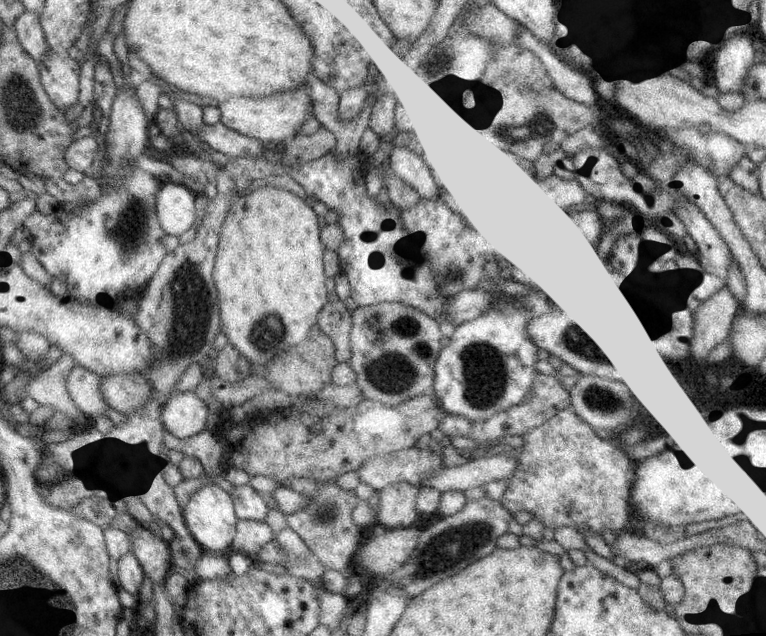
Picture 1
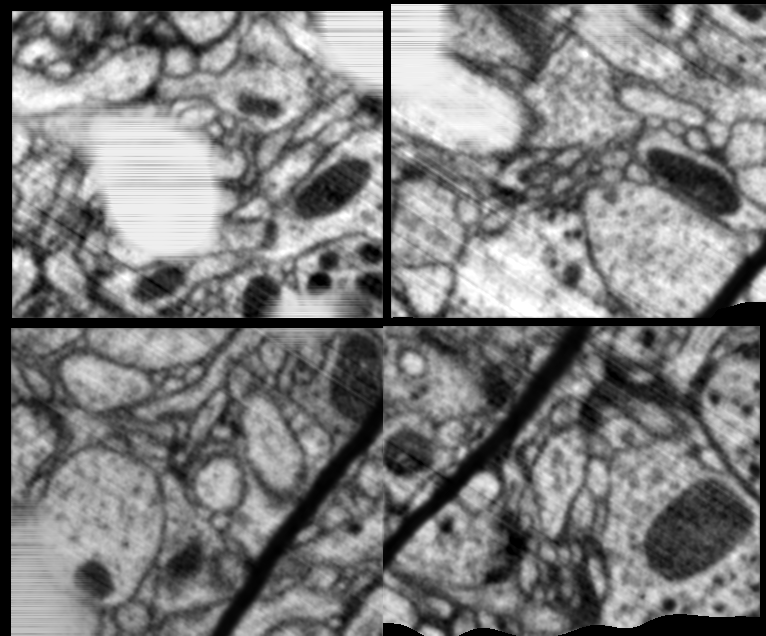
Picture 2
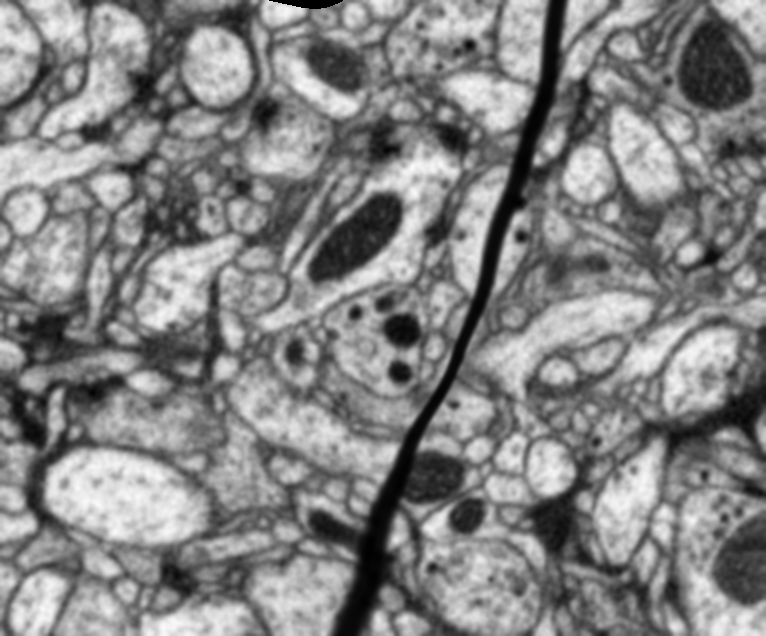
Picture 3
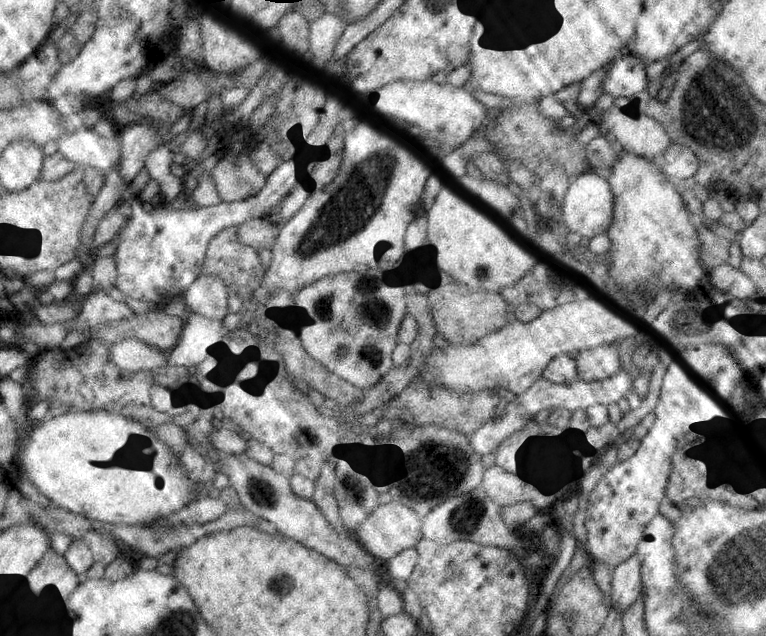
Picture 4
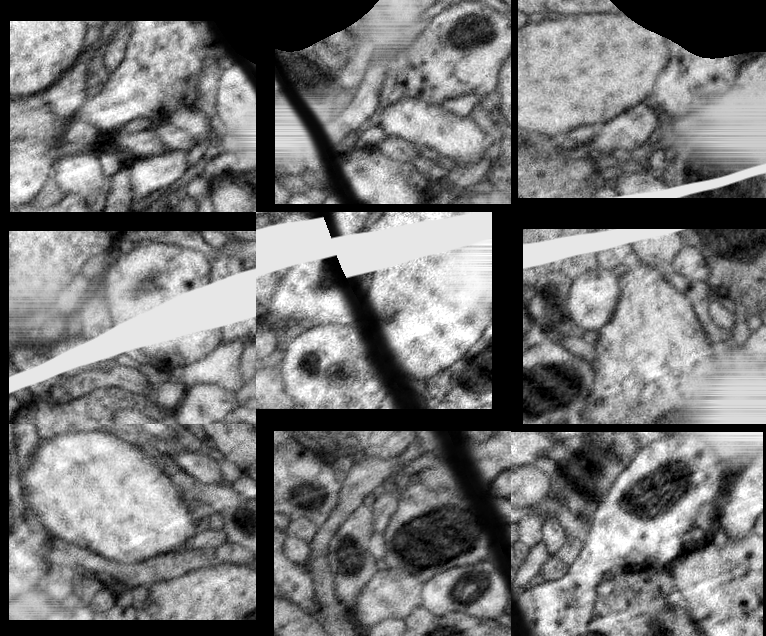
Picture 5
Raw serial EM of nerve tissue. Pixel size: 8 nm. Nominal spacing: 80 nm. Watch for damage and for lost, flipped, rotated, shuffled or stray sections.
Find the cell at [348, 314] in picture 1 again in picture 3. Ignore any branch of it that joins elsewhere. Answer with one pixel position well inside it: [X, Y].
[444, 296]

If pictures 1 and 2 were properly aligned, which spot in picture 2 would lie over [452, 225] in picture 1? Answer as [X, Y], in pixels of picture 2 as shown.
[285, 155]

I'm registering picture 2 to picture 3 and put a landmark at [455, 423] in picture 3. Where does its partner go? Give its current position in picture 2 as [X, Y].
[436, 397]

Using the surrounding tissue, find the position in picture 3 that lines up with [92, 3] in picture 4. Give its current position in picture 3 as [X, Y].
[84, 43]

